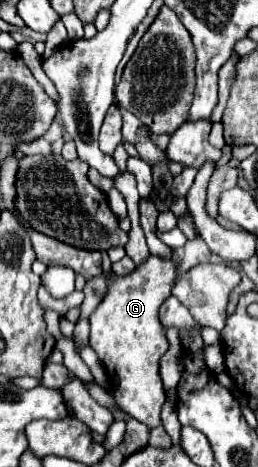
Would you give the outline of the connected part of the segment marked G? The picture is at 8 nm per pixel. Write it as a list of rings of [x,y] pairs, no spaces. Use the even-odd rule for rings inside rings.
[[[149,255],[131,275],[109,275],[109,289],[89,317],[89,345],[107,369],[117,405],[147,427],[161,425],[165,391],[159,377],[159,359],[169,349],[169,343],[159,323],[159,307],[171,295],[177,267],[175,259]]]

